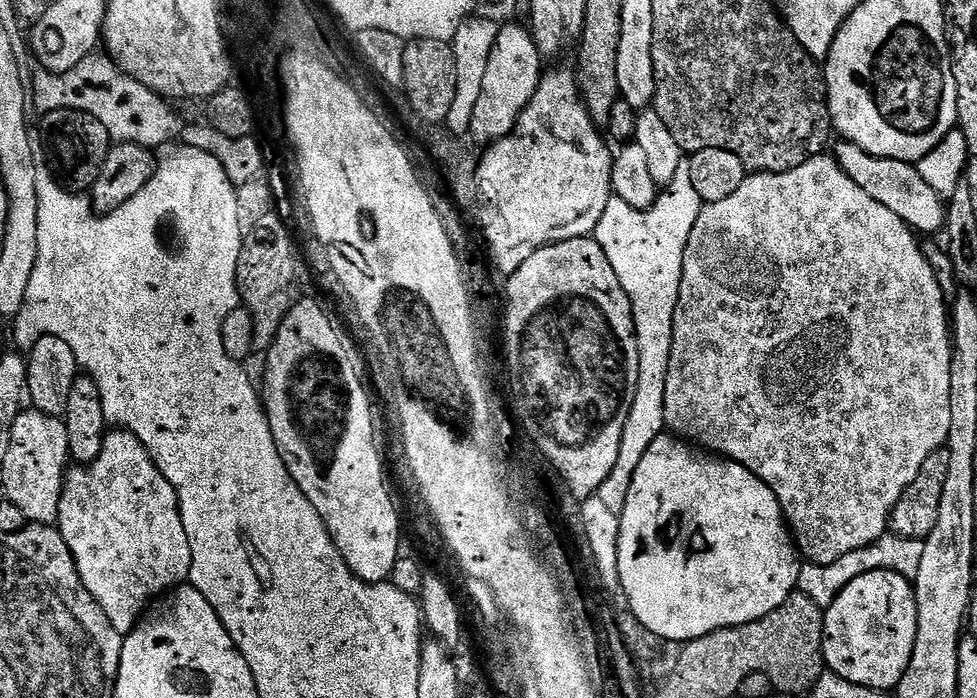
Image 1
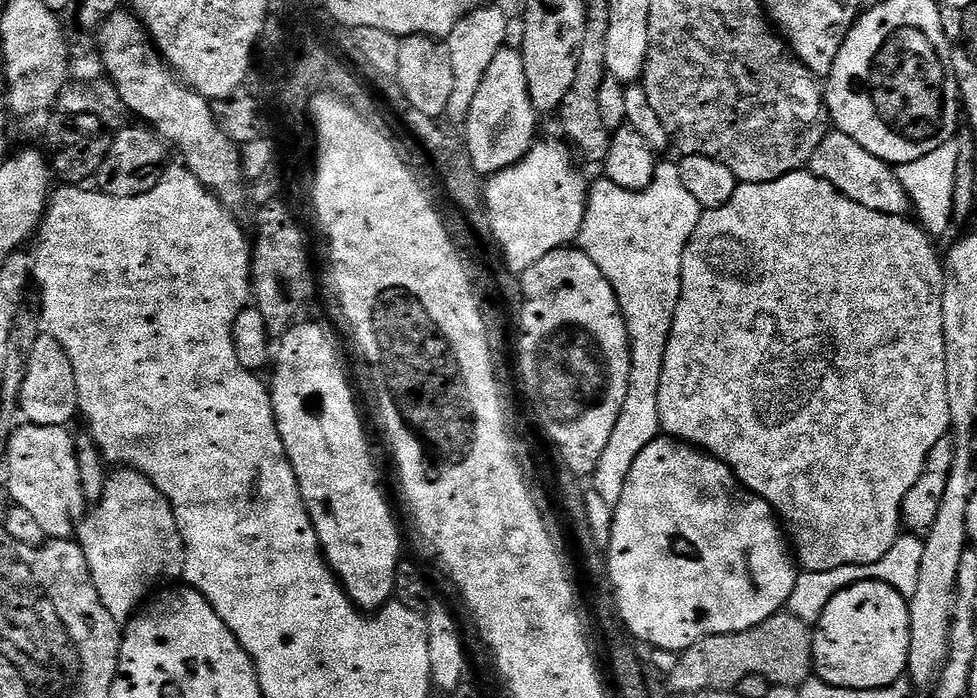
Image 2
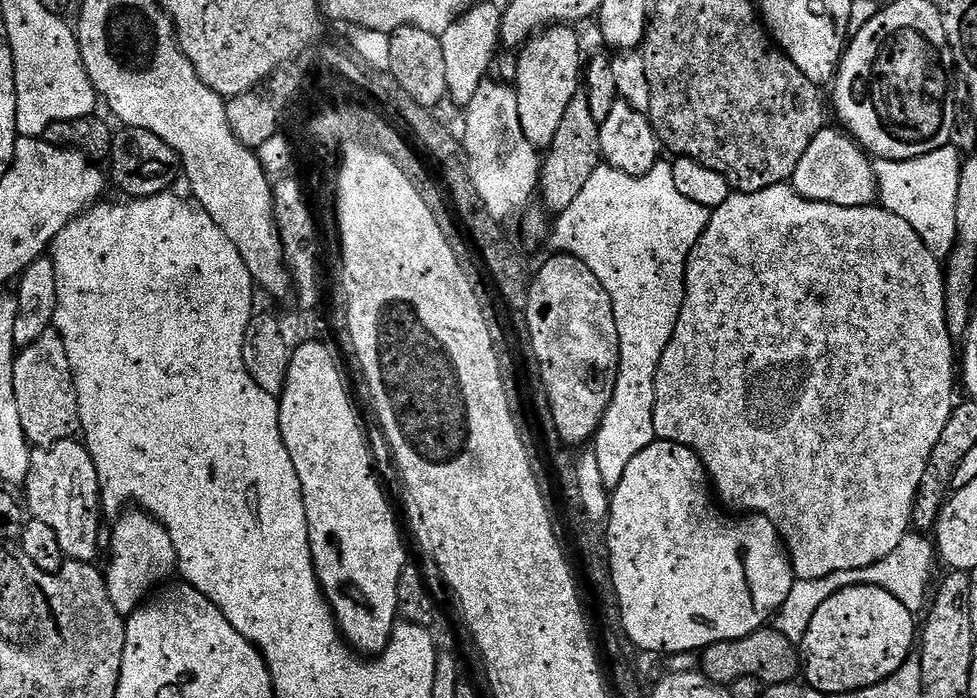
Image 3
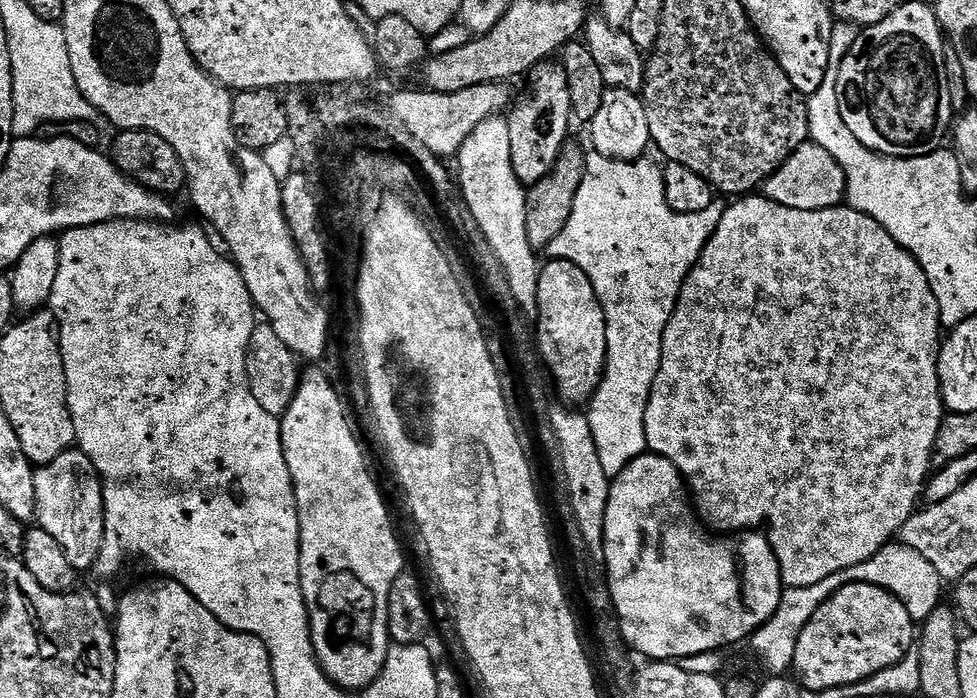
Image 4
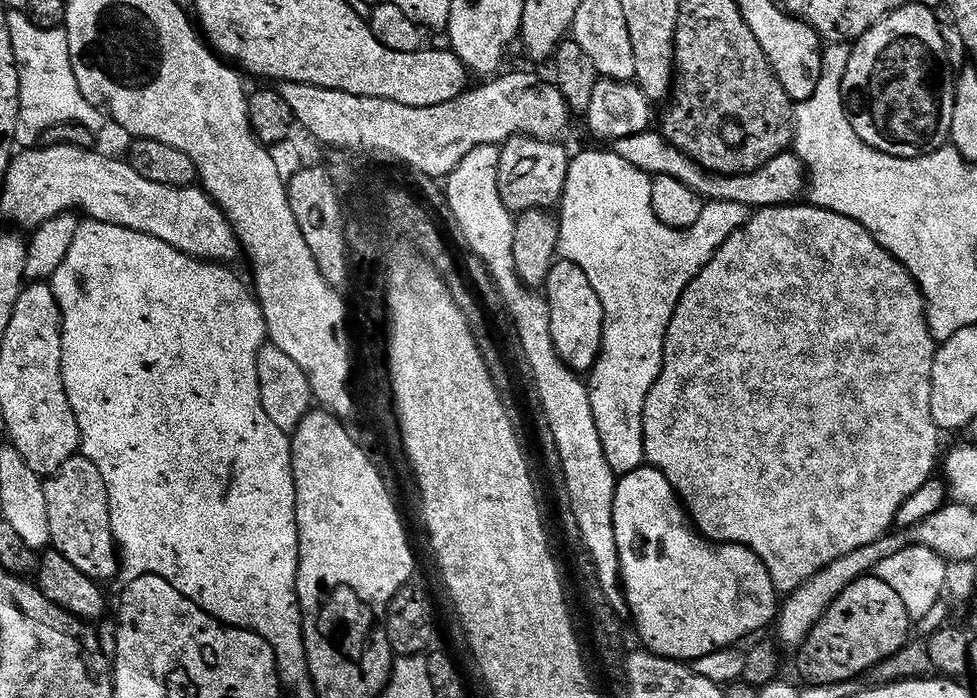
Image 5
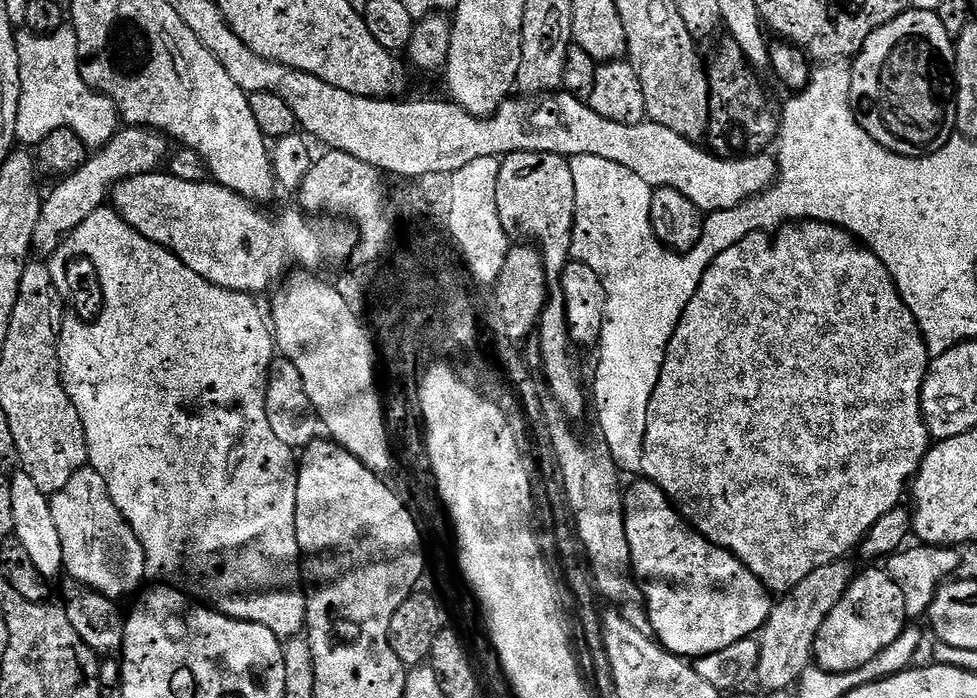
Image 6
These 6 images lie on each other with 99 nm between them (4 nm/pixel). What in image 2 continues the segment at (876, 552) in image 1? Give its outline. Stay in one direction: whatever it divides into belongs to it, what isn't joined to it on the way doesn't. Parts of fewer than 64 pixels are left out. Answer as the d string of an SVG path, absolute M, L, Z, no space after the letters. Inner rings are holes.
M901 534L896 537L894 546L878 562L873 564L851 564L850 566L838 566L838 570L822 570L821 572L801 571L794 582L794 590L790 594L786 605L787 611L797 616L802 622L808 625L815 625L820 619L822 610L842 590L846 590L852 584L863 580L877 580L888 584L898 594L902 594L905 601L912 601L914 590L918 590L918 574L922 571L922 550L924 549L923 539L916 534Z

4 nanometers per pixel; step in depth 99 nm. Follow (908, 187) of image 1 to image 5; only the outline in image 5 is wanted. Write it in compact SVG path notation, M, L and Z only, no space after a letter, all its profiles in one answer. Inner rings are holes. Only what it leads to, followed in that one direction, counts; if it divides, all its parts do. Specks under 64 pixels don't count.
M652 130L639 132L636 136L617 140L614 144L615 151L619 152L622 158L629 160L635 168L641 168L643 172L678 178L709 201L749 206L756 200L769 200L771 204L791 204L799 197L796 196L799 192L801 195L805 191L806 165L795 151L783 152L781 156L775 156L773 160L769 160L768 164L762 166L757 172L747 172L745 176L717 176L705 172L691 158L672 147L663 135L656 133L655 136L654 132Z

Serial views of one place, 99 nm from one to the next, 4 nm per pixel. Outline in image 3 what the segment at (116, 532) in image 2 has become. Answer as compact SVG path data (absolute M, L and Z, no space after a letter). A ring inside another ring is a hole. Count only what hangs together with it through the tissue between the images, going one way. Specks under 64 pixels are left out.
M143 510L135 511L117 518L116 525L112 528L112 541L108 544L108 552L112 557L108 560L108 572L106 568L103 573L110 602L114 602L116 611L121 614L131 613L157 585L164 582L159 580L164 580L171 572L177 571L174 544L170 542L163 524Z

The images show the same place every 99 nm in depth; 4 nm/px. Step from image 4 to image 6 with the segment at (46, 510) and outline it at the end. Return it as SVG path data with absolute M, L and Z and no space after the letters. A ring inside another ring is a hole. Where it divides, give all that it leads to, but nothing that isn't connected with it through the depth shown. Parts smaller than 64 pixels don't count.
M87 467L76 472L76 479L66 482L50 498L54 526L58 526L58 538L62 538L64 572L87 591L97 592L110 600L124 602L127 596L135 597L141 591L140 583L146 580L146 556L142 542L134 530L122 518L118 506L106 490L106 482L91 478Z

